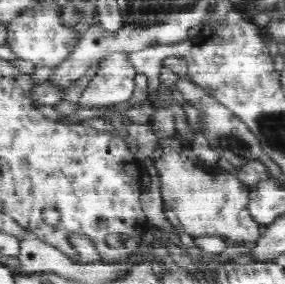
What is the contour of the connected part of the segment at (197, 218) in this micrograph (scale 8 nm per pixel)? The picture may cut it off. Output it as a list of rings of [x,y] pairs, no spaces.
[[[173,137],[159,139],[159,146],[162,148],[162,154],[157,159],[153,160],[152,166],[156,168],[159,178],[161,178],[161,195],[165,207],[173,210],[183,227],[183,231],[188,233],[193,238],[203,237],[205,235],[218,235],[227,239],[232,244],[241,242],[251,245],[261,237],[260,225],[250,215],[249,205],[249,189],[239,183],[239,175],[235,177],[231,173],[226,173],[216,176],[207,174],[202,167],[193,164],[193,156],[184,148],[179,139]]]

